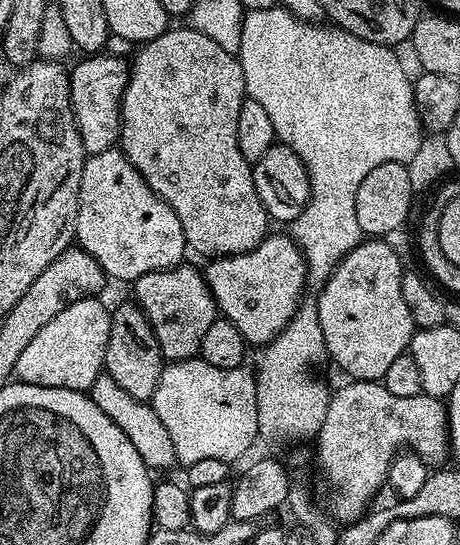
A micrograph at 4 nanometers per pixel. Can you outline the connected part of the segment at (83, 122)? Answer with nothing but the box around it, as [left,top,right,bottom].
[70,54,131,153]

